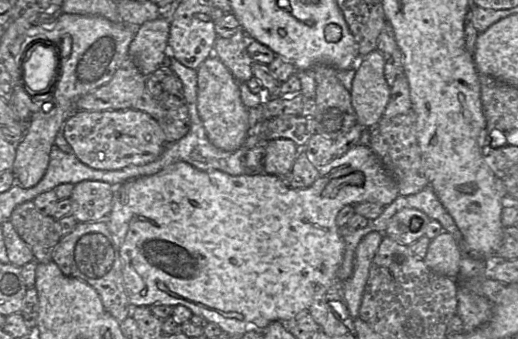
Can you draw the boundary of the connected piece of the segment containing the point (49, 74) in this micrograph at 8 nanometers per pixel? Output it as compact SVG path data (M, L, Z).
M39 45L32 50L27 62L25 62L25 80L29 86L41 92L37 79L53 78L56 77L55 67L55 52L57 50L52 49L49 46Z

